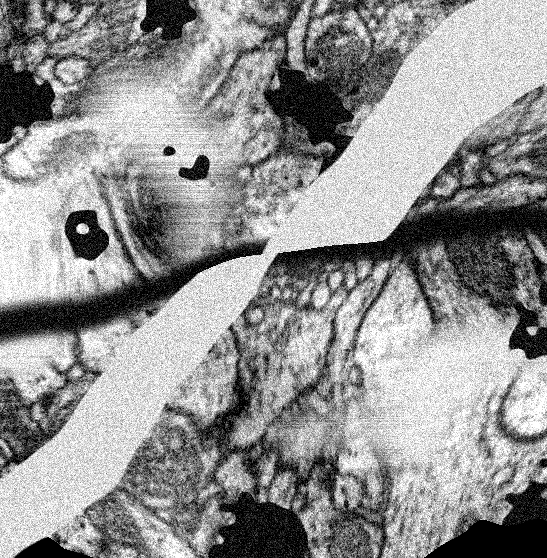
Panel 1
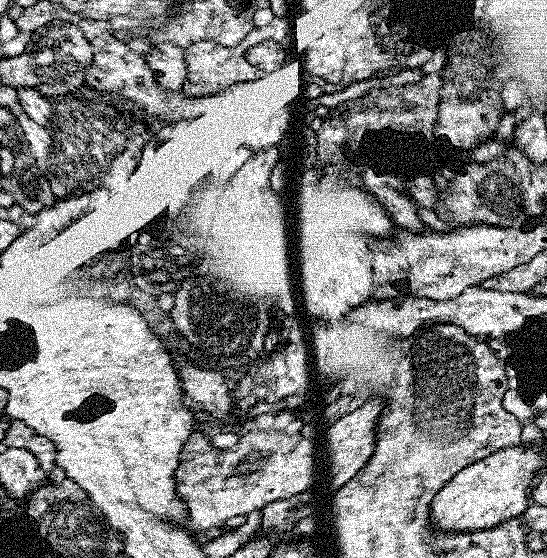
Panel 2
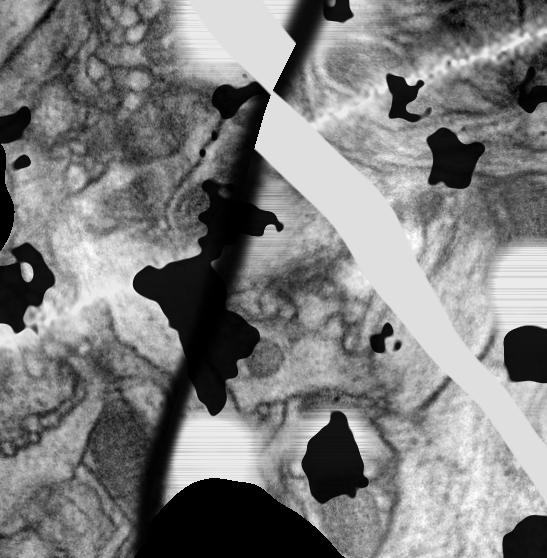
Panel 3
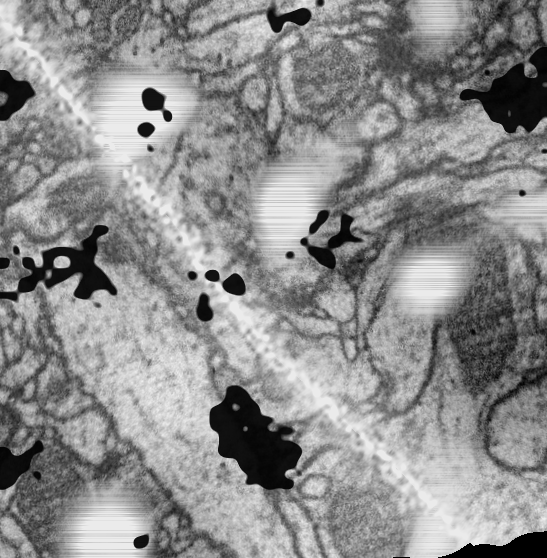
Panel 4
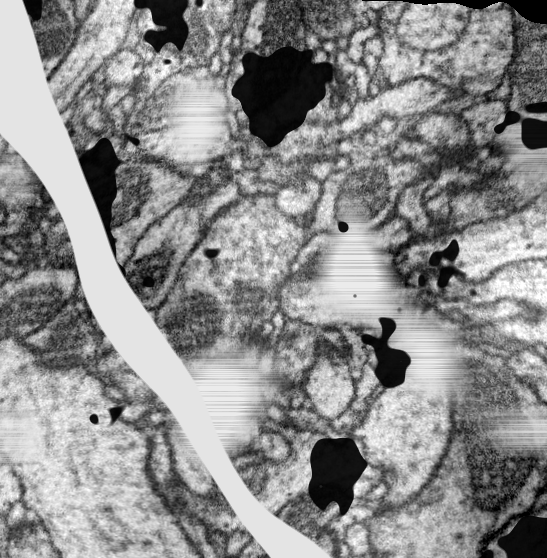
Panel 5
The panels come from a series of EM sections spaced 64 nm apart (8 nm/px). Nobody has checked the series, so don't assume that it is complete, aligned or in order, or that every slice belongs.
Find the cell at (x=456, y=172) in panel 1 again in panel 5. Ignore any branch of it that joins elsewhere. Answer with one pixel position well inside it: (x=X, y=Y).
(x=394, y=236)

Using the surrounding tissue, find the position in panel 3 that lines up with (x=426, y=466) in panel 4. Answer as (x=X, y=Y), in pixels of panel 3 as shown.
(x=431, y=465)

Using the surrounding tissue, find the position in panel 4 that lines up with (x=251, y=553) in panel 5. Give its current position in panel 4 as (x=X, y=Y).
(x=310, y=440)

